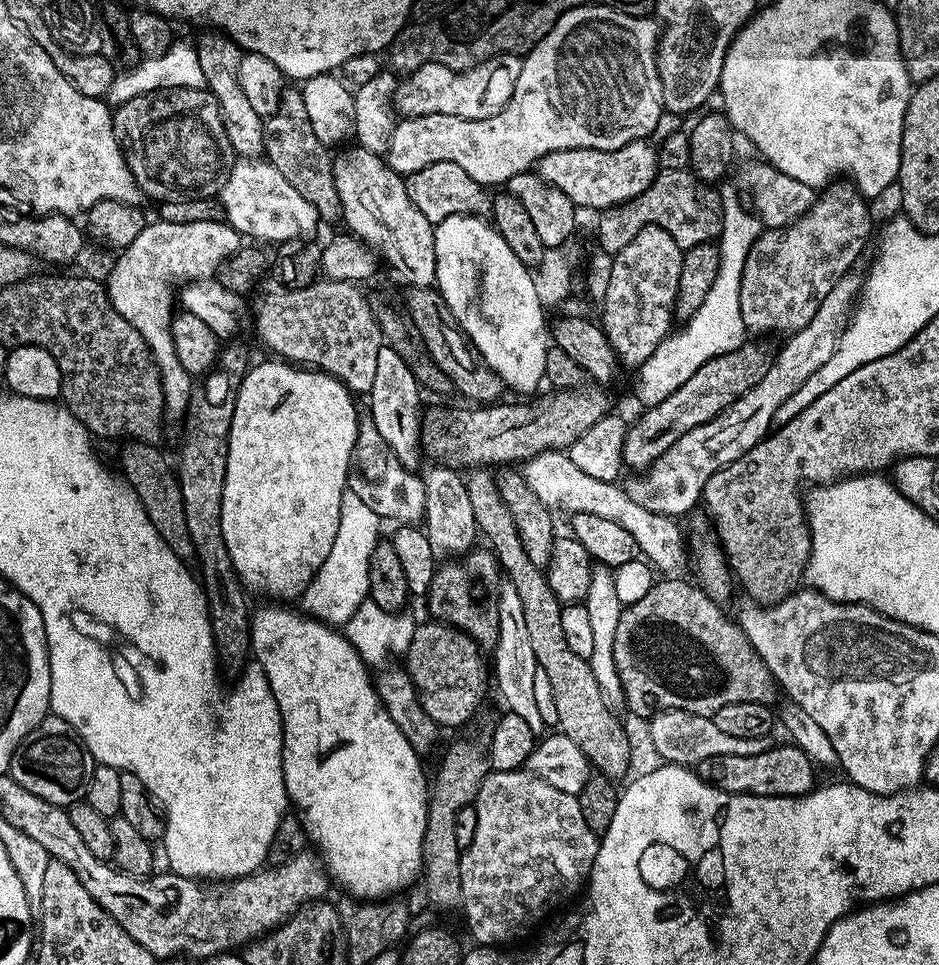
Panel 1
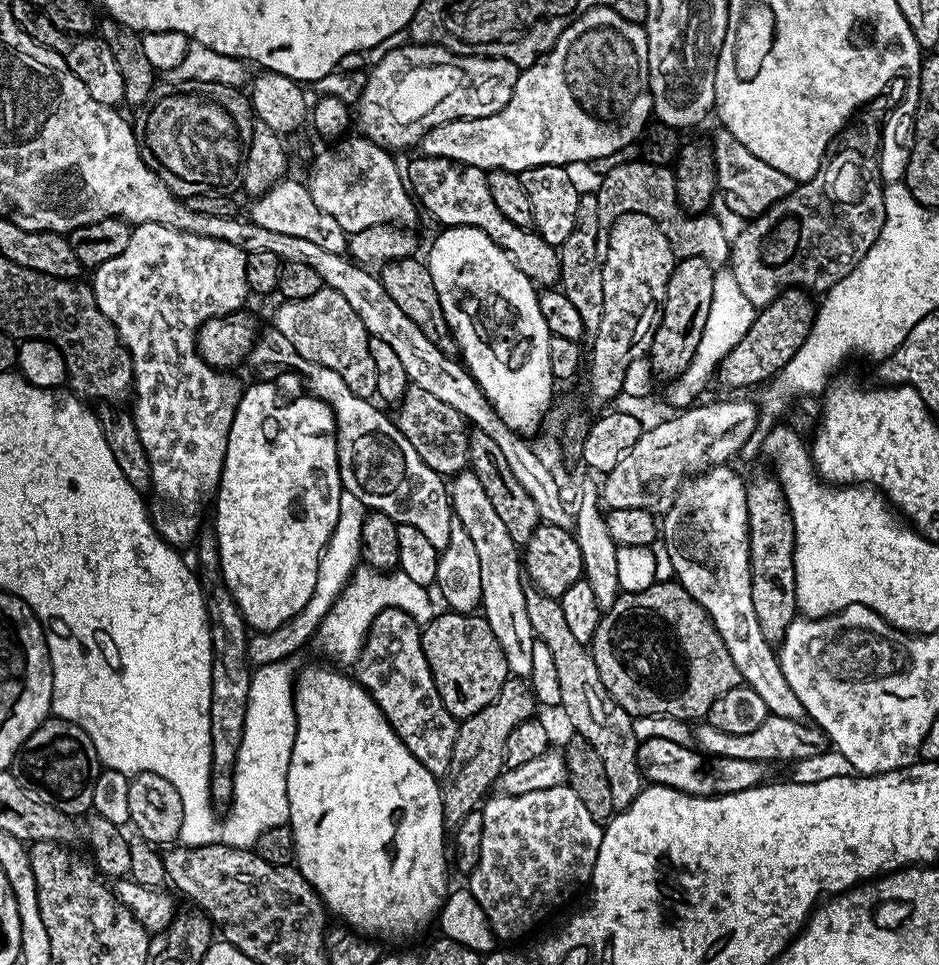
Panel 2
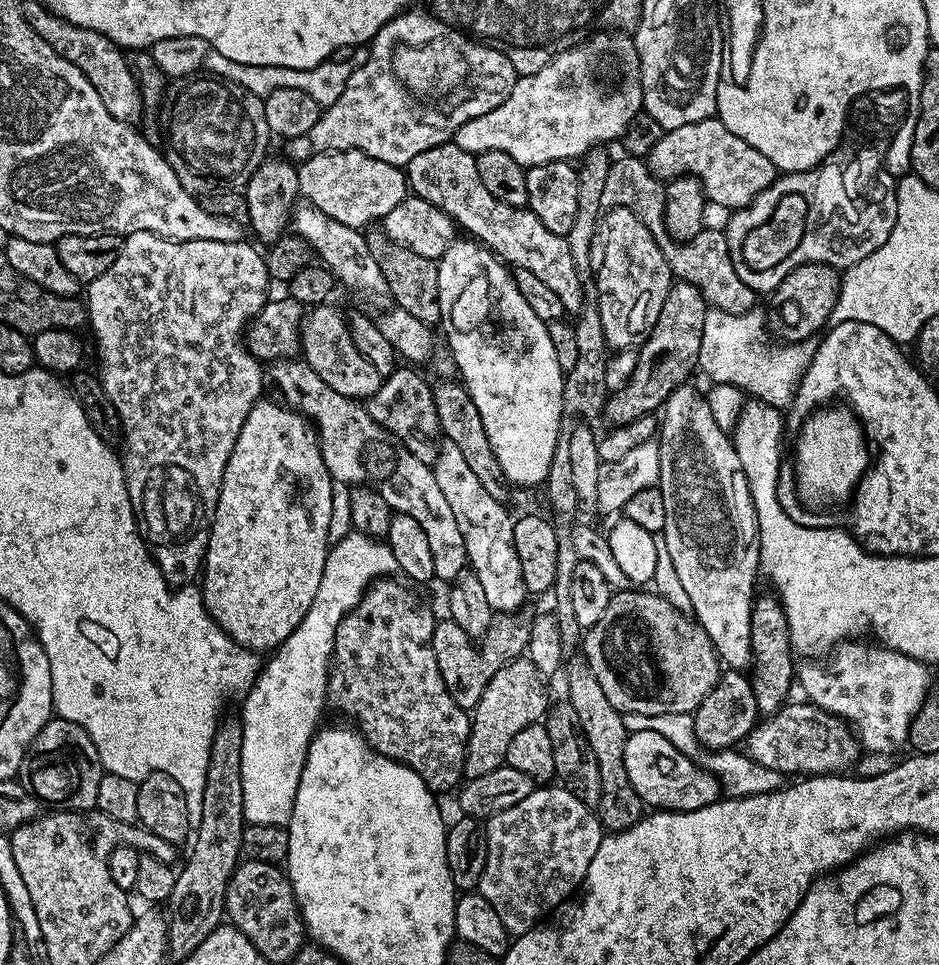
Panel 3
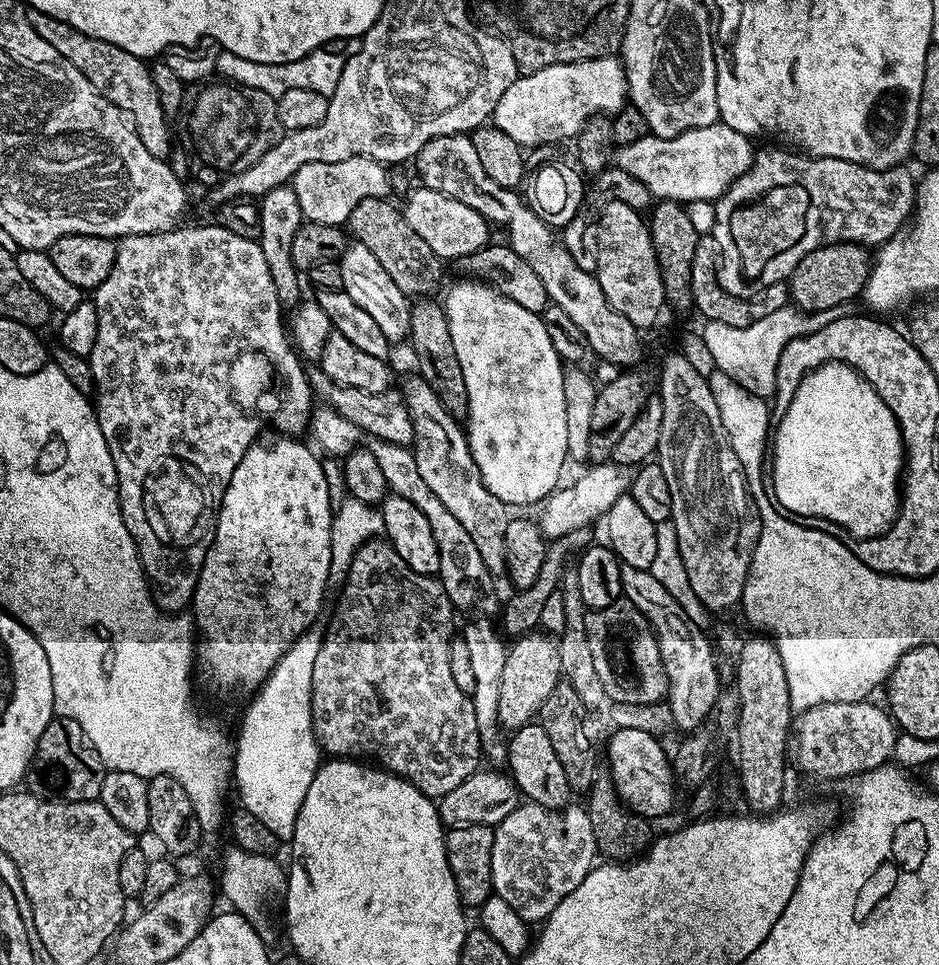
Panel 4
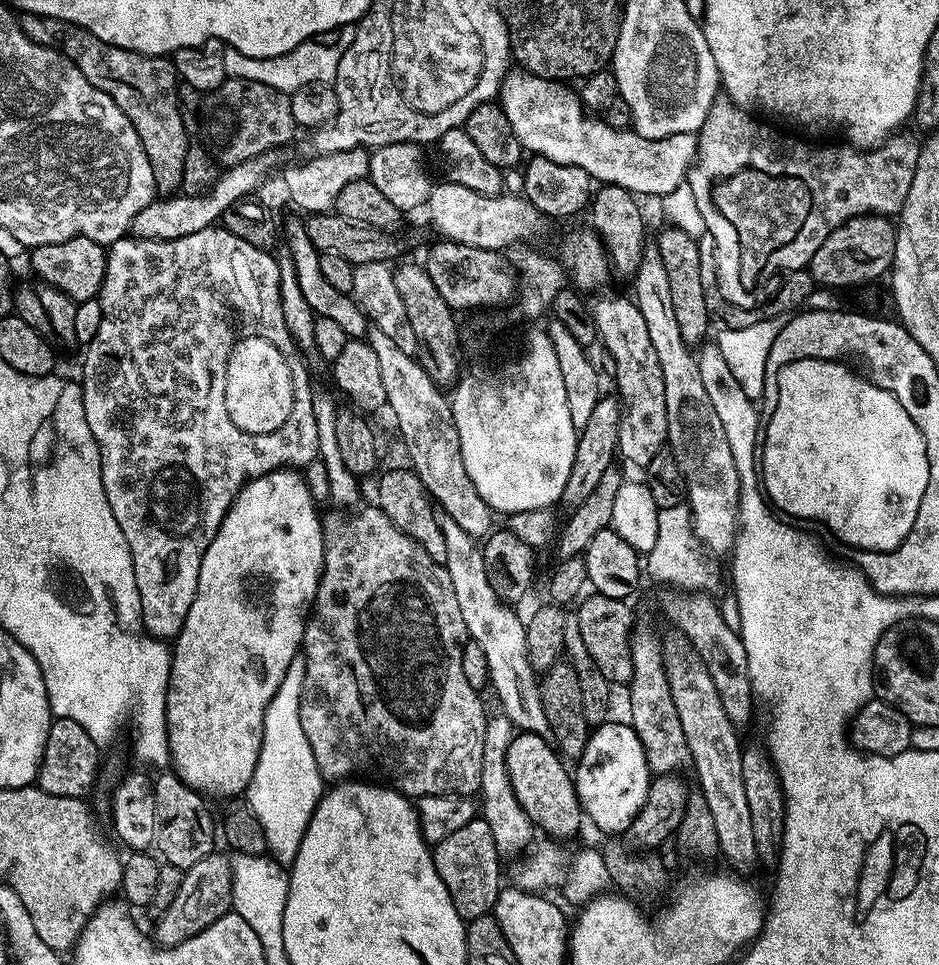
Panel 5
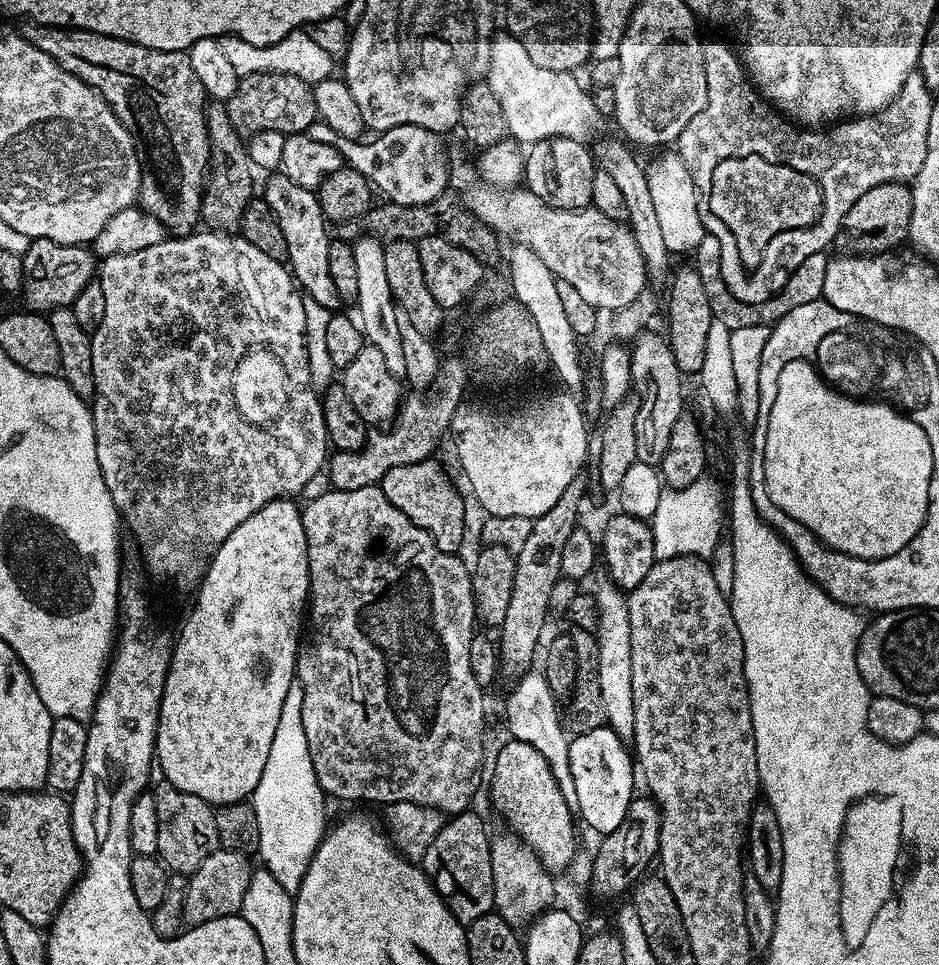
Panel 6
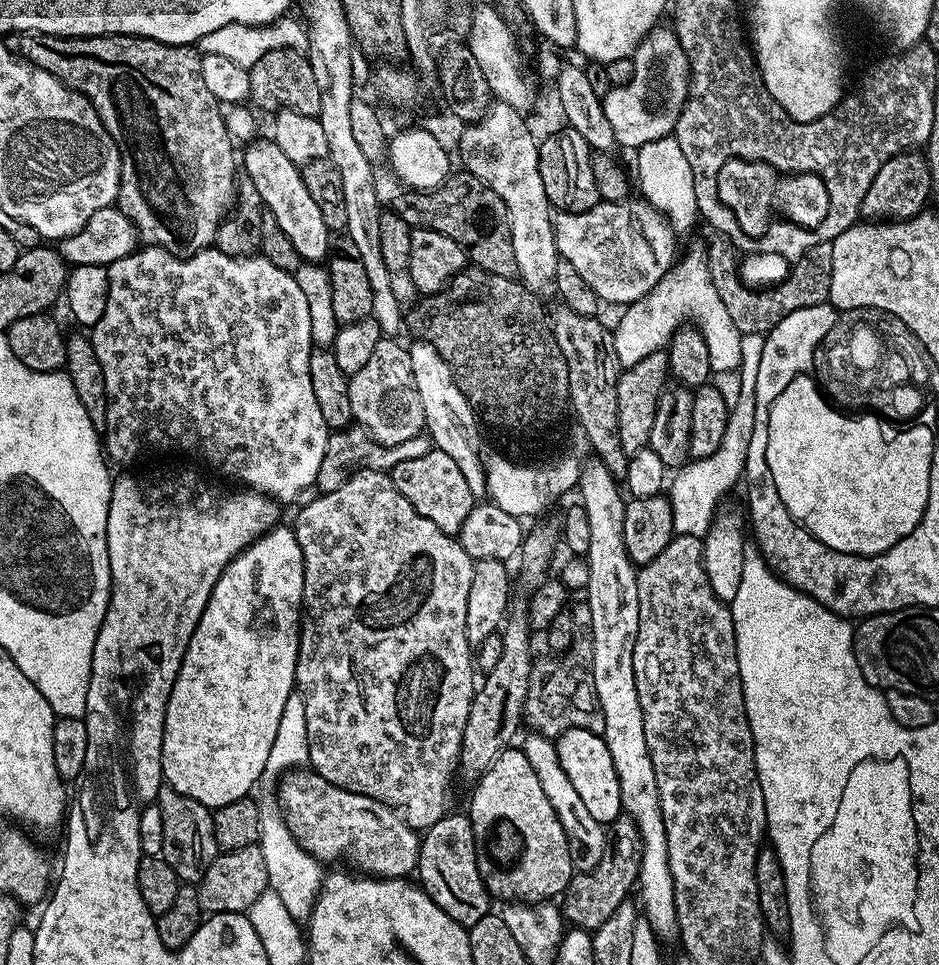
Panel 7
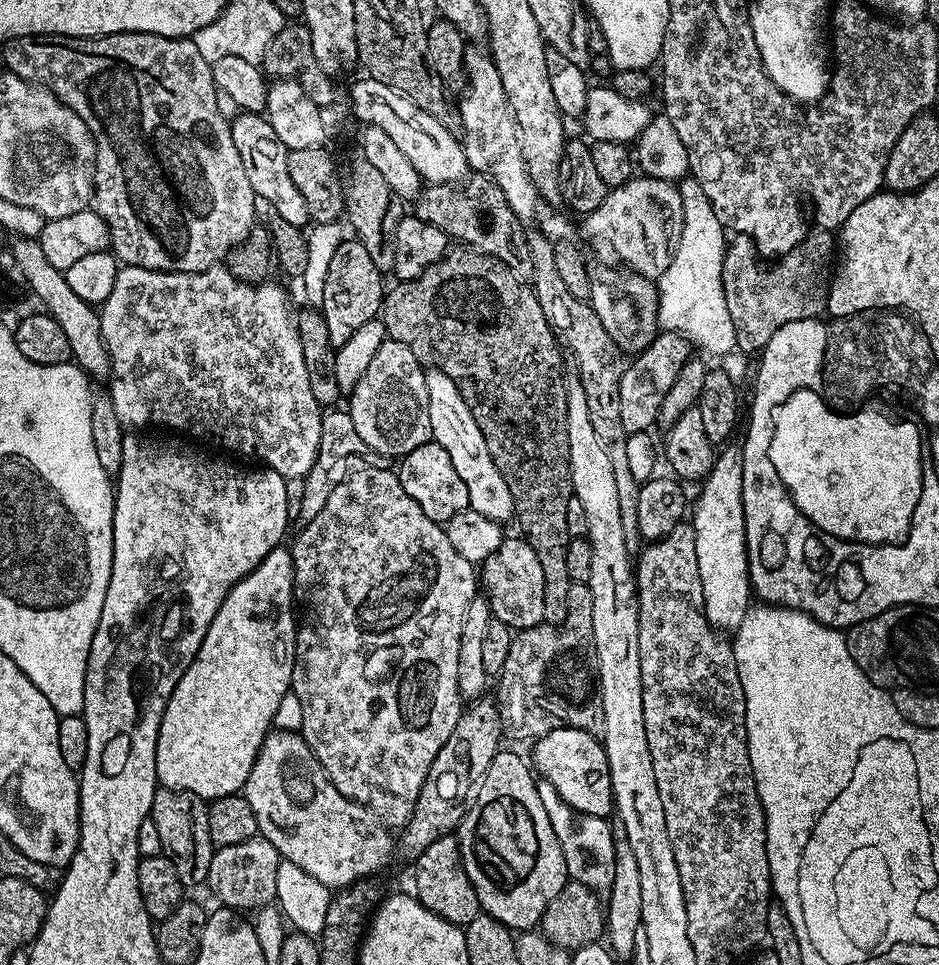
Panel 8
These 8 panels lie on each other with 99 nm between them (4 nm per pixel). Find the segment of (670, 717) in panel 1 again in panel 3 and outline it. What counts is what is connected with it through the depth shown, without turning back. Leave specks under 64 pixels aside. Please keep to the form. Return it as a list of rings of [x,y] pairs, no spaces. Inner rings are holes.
[[[811,702],[792,703],[785,703],[783,708],[757,723],[746,741],[747,756],[785,774],[797,772],[795,775],[800,778],[840,774],[851,769],[862,753],[852,729],[840,717]]]

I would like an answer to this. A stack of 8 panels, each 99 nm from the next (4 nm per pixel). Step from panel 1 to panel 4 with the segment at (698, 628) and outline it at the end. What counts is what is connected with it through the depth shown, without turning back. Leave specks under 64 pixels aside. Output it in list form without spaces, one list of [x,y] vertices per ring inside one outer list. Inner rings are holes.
[[[621,598],[615,600],[610,606],[589,611],[584,621],[586,638],[590,642],[590,658],[594,658],[594,667],[598,679],[602,681],[602,690],[611,703],[658,704],[667,697],[667,676],[661,671],[656,636],[650,630],[646,617],[630,601]]]

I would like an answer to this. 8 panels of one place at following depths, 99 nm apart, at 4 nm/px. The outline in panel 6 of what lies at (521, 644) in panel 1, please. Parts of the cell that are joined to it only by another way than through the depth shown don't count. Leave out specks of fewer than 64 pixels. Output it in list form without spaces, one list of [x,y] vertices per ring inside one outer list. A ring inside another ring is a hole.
[[[361,234],[352,244],[354,250],[354,271],[358,273],[358,294],[354,307],[360,311],[358,323],[363,331],[364,339],[382,350],[382,358],[386,358],[386,366],[390,374],[397,378],[406,377],[406,358],[402,354],[402,334],[398,334],[398,318],[396,300],[390,294],[390,282],[386,278],[386,254],[384,244],[371,234]]]

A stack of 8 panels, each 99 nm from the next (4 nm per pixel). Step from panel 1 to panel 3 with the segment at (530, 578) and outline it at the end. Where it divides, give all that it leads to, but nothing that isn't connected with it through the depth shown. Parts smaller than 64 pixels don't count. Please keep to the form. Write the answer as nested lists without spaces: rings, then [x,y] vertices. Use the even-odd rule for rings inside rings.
[[[577,658],[568,668],[567,703],[578,710],[578,722],[584,731],[584,742],[588,750],[598,758],[598,770],[602,773],[602,798],[598,805],[600,824],[604,830],[615,834],[633,828],[646,815],[646,805],[642,798],[630,786],[630,778],[626,778],[624,751],[629,732],[623,725],[623,715],[614,706],[610,706],[610,698],[602,694],[602,686],[598,686],[598,678],[589,670],[583,659]]]

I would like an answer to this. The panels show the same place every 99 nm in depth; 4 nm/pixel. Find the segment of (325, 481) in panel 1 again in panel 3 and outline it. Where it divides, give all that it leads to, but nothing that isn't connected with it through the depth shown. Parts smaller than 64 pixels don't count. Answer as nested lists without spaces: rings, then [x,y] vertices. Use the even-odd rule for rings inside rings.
[[[267,398],[261,399],[250,410],[242,430],[238,434],[238,442],[226,462],[224,481],[218,494],[216,513],[212,519],[212,529],[208,539],[208,549],[204,551],[204,562],[202,565],[202,595],[204,605],[214,622],[222,631],[228,635],[234,644],[241,644],[252,652],[261,654],[271,653],[279,648],[290,634],[306,618],[306,610],[310,610],[310,602],[314,602],[314,594],[318,590],[318,582],[322,582],[322,566],[326,566],[330,541],[328,538],[328,527],[330,526],[331,514],[331,488],[332,475],[326,470],[326,462],[320,453],[320,446],[316,438],[316,429],[299,412],[279,403],[271,404]]]

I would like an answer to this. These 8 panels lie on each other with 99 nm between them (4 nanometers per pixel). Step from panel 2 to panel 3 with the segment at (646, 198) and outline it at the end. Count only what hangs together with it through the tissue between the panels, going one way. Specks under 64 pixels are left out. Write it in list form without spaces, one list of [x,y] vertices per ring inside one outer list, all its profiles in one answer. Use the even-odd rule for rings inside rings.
[[[705,228],[703,232],[699,232],[694,238],[683,241],[683,243],[682,250],[679,250],[670,260],[673,277],[676,280],[685,280],[694,286],[698,286],[698,290],[708,304],[709,309],[717,308],[726,314],[742,314],[743,312],[753,311],[757,307],[755,304],[756,300],[758,300],[758,294],[752,288],[747,288],[736,273],[736,268],[730,262],[726,251],[726,241],[723,232]]]

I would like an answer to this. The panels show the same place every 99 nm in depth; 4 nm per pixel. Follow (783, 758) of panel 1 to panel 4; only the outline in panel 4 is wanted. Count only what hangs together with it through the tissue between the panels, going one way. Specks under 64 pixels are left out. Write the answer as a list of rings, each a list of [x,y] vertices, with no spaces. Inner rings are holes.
[[[616,728],[608,740],[613,787],[620,799],[639,816],[664,816],[676,804],[677,777],[669,753],[664,753],[661,742],[646,730]]]

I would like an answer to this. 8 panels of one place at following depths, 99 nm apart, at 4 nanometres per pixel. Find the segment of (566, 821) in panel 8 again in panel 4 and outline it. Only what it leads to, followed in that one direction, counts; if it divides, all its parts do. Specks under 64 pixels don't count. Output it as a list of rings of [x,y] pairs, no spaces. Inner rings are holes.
[[[376,442],[371,445],[370,451],[378,462],[382,474],[386,474],[389,489],[395,495],[406,498],[406,502],[414,502],[414,506],[418,506],[418,510],[422,510],[422,514],[426,514],[426,522],[430,522],[430,530],[434,530],[434,542],[438,546],[438,554],[440,555],[438,579],[444,585],[445,594],[448,595],[449,600],[457,609],[474,607],[483,598],[484,583],[490,579],[488,567],[482,562],[482,554],[478,554],[478,546],[474,546],[474,538],[470,538],[470,534],[466,534],[466,529],[462,526],[462,522],[458,522],[458,518],[454,518],[454,514],[450,514],[450,510],[446,510],[446,506],[442,506],[442,502],[438,502],[438,497],[434,495],[434,490],[430,490],[430,486],[426,486],[426,482],[422,482],[422,474],[418,474],[416,457],[407,447]]]

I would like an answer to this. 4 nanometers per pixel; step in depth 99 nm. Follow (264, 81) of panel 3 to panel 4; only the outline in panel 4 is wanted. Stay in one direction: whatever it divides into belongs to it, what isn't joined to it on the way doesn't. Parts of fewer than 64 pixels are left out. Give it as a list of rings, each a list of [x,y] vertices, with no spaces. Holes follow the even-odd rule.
[[[321,49],[311,51],[290,63],[260,63],[250,62],[249,59],[239,58],[236,54],[222,50],[216,63],[216,72],[223,79],[235,84],[245,85],[247,88],[261,90],[264,94],[278,98],[289,90],[306,89],[317,91],[323,96],[332,96],[338,86],[338,78],[344,69],[345,55],[329,54]]]

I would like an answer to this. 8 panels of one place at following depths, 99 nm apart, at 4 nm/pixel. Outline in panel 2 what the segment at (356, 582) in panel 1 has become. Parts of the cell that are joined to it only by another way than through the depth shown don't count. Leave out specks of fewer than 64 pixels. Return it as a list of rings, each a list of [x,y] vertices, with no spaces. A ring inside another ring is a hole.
[[[341,491],[340,501],[338,502],[338,522],[334,526],[334,534],[330,534],[330,542],[324,547],[322,558],[318,562],[318,582],[314,586],[314,594],[310,602],[294,618],[290,618],[280,628],[271,634],[264,634],[259,637],[260,641],[249,643],[249,657],[255,658],[256,655],[264,656],[265,661],[284,660],[291,652],[296,652],[307,640],[311,641],[315,637],[317,629],[326,618],[330,606],[342,594],[342,590],[347,586],[352,573],[356,571],[361,563],[360,543],[362,542],[362,522],[366,515],[366,509],[354,494]]]

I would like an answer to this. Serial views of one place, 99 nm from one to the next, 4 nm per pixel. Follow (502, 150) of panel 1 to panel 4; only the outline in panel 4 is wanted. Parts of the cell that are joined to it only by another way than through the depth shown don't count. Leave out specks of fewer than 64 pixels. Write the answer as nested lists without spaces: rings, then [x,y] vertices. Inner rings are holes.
[[[616,56],[546,66],[537,72],[517,75],[492,111],[491,123],[510,134],[521,148],[531,150],[551,140],[575,137],[591,116],[615,114],[628,100],[624,65]]]

